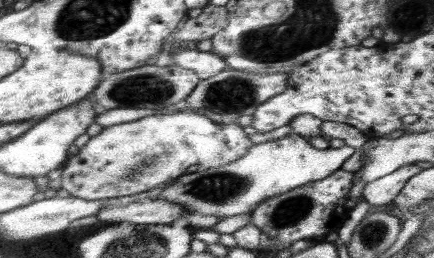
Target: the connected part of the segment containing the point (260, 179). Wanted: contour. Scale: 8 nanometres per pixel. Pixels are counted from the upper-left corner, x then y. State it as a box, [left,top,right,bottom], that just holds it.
[154,134,356,218]

